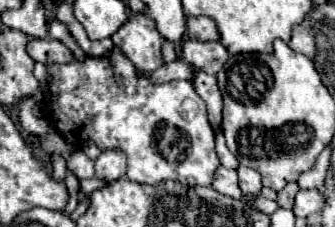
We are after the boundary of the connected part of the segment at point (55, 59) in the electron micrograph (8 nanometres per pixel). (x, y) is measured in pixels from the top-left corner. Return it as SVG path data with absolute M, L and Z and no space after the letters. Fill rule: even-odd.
M29 38L27 52L33 60L43 64L63 64L73 60L71 50L61 40L51 38Z

